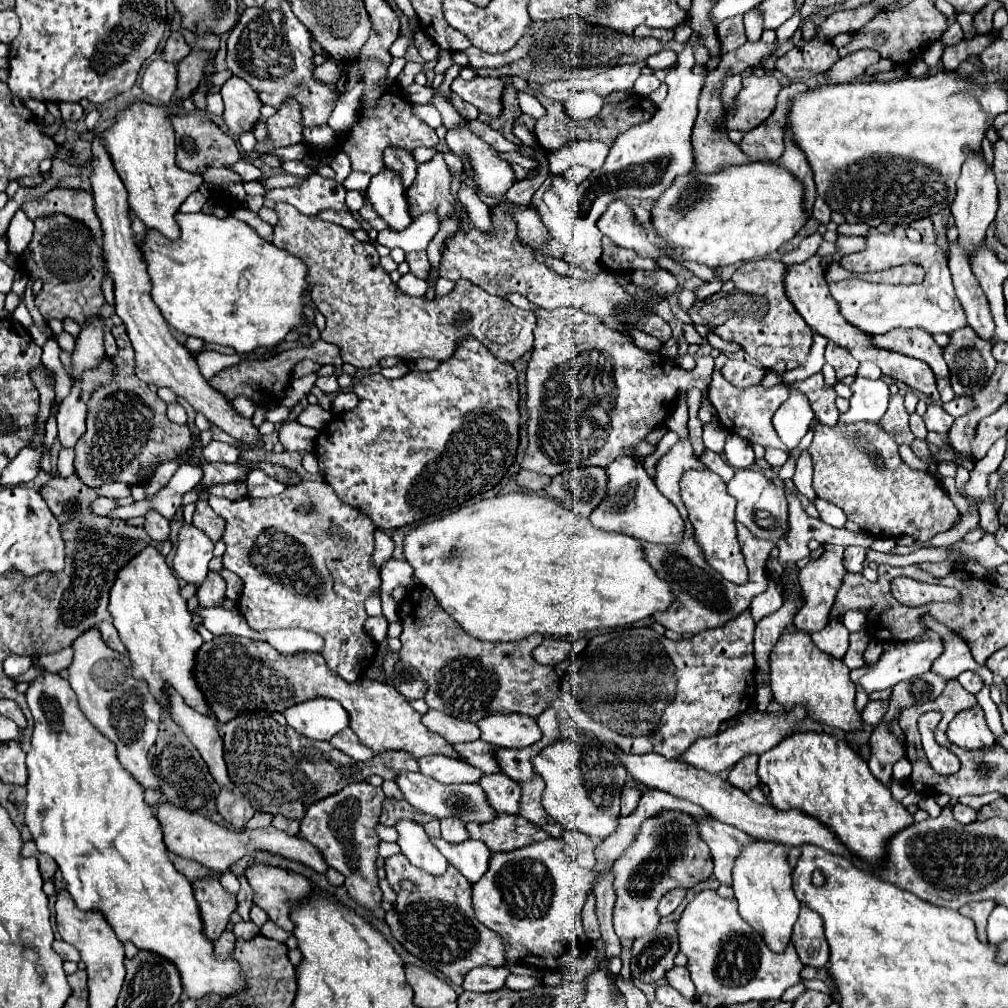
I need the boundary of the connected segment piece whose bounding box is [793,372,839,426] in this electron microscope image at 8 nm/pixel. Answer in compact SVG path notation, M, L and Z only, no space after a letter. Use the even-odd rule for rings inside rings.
M821 372L813 374L811 378L803 380L803 382L797 382L793 384L797 390L801 390L807 398L809 398L809 404L815 412L815 418L825 424L825 426L833 426L837 424L839 420L839 410L835 406L835 398L837 398L837 392L833 390L833 386L829 386L823 378Z

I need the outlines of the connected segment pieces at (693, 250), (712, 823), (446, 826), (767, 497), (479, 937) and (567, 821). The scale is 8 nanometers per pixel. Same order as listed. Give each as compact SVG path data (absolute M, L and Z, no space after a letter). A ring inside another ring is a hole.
M755 162L747 166L729 166L729 170L719 170L717 174L701 174L697 170L691 170L689 174L675 178L673 184L661 194L661 198L653 202L653 208L649 212L651 224L657 236L675 250L675 256L683 256L683 260L689 262L705 264L713 270L735 262L761 260L789 242L805 226L807 216L801 204L801 188L801 182L795 180L779 164L767 166L765 162Z
M705 816L705 818L697 818L697 826L699 826L699 834L701 840L709 846L711 856L713 856L713 876L723 884L731 884L731 868L733 862L741 850L743 844L747 844L751 838L743 832L737 830L735 826L717 822L713 816Z
M443 818L441 820L441 836L447 842L463 842L469 838L465 824L459 818Z
M737 470L733 480L727 484L727 492L737 500L737 514L735 514L737 522L747 526L753 536L763 538L763 540L771 540L775 546L779 544L779 540L785 538L785 534L789 530L787 498L779 486L775 486L771 480L767 480L763 476L763 472ZM767 520L771 520L771 522L767 522Z
M401 852L389 856L385 860L385 872L391 888L397 892L397 900L393 904L395 916L385 916L385 922L397 942L401 942L411 954L431 964L439 972L443 972L453 984L463 984L463 978L469 970L477 966L503 966L505 964L505 948L493 930L477 922L471 906L471 884L465 882L465 876L457 872L455 866L447 866L441 878L425 874L425 870L417 870ZM407 878L413 880L419 890L405 892L399 888L399 882Z
M579 734L577 748L575 738L561 736L533 756L531 764L547 784L543 790L543 808L553 820L599 840L615 832L619 824L619 796L625 788L627 770L611 746L603 744L593 734Z

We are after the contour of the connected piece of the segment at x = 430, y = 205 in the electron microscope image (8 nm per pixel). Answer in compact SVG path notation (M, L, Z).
M441 154L431 162L419 164L417 178L407 190L409 214L417 220L425 212L437 212L439 222L457 212L457 196L451 194L451 174Z

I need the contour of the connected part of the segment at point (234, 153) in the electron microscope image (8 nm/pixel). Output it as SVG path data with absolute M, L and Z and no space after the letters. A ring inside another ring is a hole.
M199 112L175 114L171 116L171 124L177 136L177 166L181 170L201 176L207 168L231 168L241 158L237 142L229 134L225 134L213 120L201 120Z

